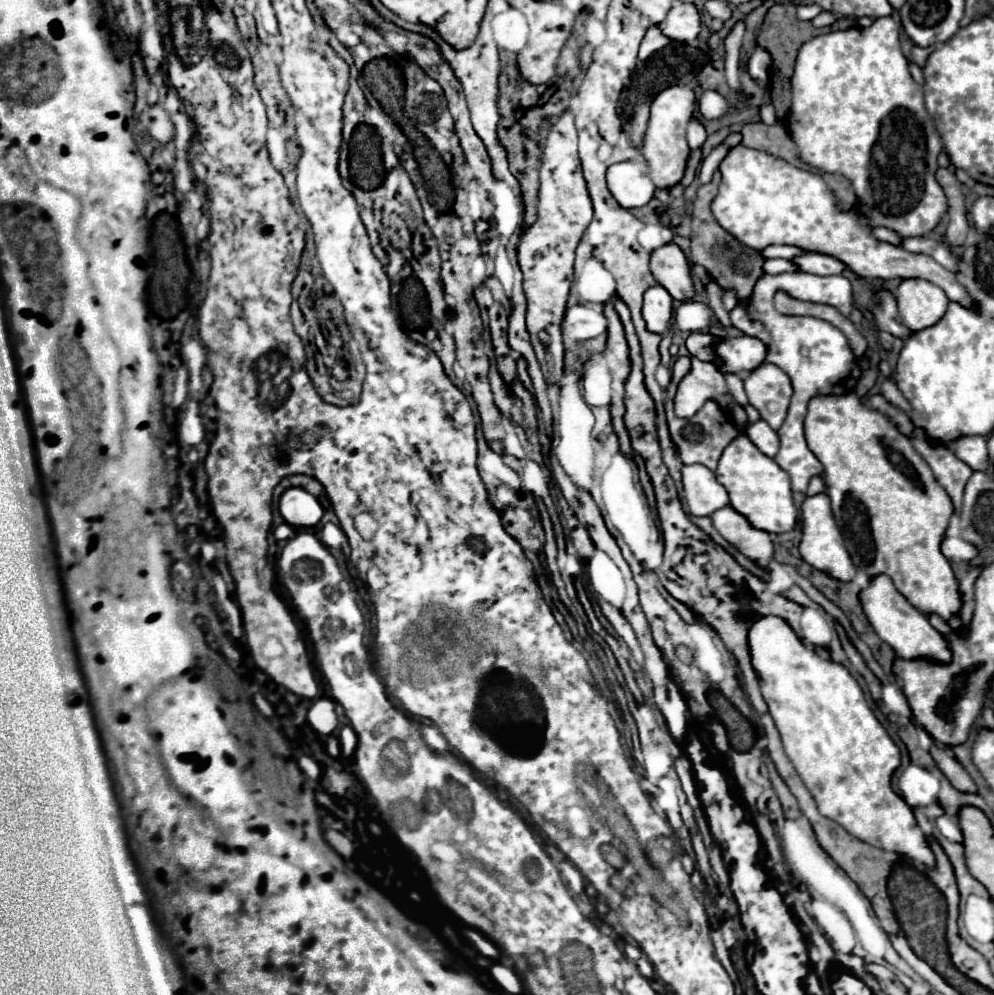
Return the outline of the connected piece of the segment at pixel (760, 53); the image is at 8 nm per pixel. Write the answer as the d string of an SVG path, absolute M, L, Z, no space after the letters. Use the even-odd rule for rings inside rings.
M755 48L753 56L749 58L749 64L747 64L747 70L749 70L751 78L757 80L757 82L767 80L769 66L771 66L771 56L763 48Z

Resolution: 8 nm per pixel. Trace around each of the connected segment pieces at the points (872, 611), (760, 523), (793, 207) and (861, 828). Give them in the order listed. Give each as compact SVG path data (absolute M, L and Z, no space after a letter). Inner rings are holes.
M879 574L875 578L869 578L867 588L863 588L859 592L859 600L863 606L863 612L869 620L869 624L875 628L875 632L879 634L881 640L885 640L897 656L911 660L911 658L929 658L933 662L949 662L951 660L951 650L947 646L947 640L943 638L943 634L939 634L927 620L927 616L919 610L915 610L915 606L911 606L907 602L907 598L903 598L903 594L899 594L899 590L895 590L891 578L887 578L887 574Z
M747 436L735 438L735 442L731 442L723 450L715 476L727 488L729 506L737 510L739 514L743 514L753 528L769 532L769 534L793 530L797 520L797 508L791 498L789 474L781 470L775 464L775 460L761 454Z
M737 144L727 152L727 156L719 164L719 172L721 172L721 184L719 184L719 194L715 196L713 216L729 234L739 238L739 242L743 242L745 246L751 246L753 250L763 250L769 244L787 244L787 246L797 246L803 252L827 254L827 256L839 258L851 272L863 278L885 278L885 280L887 278L923 278L923 280L929 280L941 286L947 298L953 302L959 302L963 308L969 308L969 310L977 308L973 298L967 294L965 286L957 282L955 274L945 270L931 256L913 254L913 252L907 252L905 248L897 248L887 242L879 242L873 236L871 226L859 222L859 214L855 208L841 210L839 198L831 194L831 188L825 184L825 180L819 174L797 168L767 152L751 150L743 144Z
M779 616L757 618L751 622L751 630L747 630L747 644L751 646L751 666L759 674L763 700L775 718L775 726L781 738L785 738L785 754L791 758L791 764L795 766L811 796L817 798L819 812L843 826L861 842L905 854L911 860L933 868L935 858L925 842L925 834L917 826L911 808L891 788L891 774L901 762L899 748L873 716L855 678L841 664L809 652L791 626Z

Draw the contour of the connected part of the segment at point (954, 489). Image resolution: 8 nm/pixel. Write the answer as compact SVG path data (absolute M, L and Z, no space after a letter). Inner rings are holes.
M919 428L915 430L911 442L913 442L915 450L923 456L923 460L931 466L937 482L945 488L945 492L953 500L955 514L959 514L959 506L963 502L963 490L965 490L965 484L967 484L969 476L973 474L973 470L965 462L961 462L947 446L929 442L927 436L923 434L923 430L919 430Z

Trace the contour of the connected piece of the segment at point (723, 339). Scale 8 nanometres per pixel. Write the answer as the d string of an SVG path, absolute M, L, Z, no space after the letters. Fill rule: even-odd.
M711 326L707 330L717 342L713 344L715 356L721 360L717 366L723 374L743 374L755 370L767 354L767 348L761 340L751 336L731 338L721 326Z

